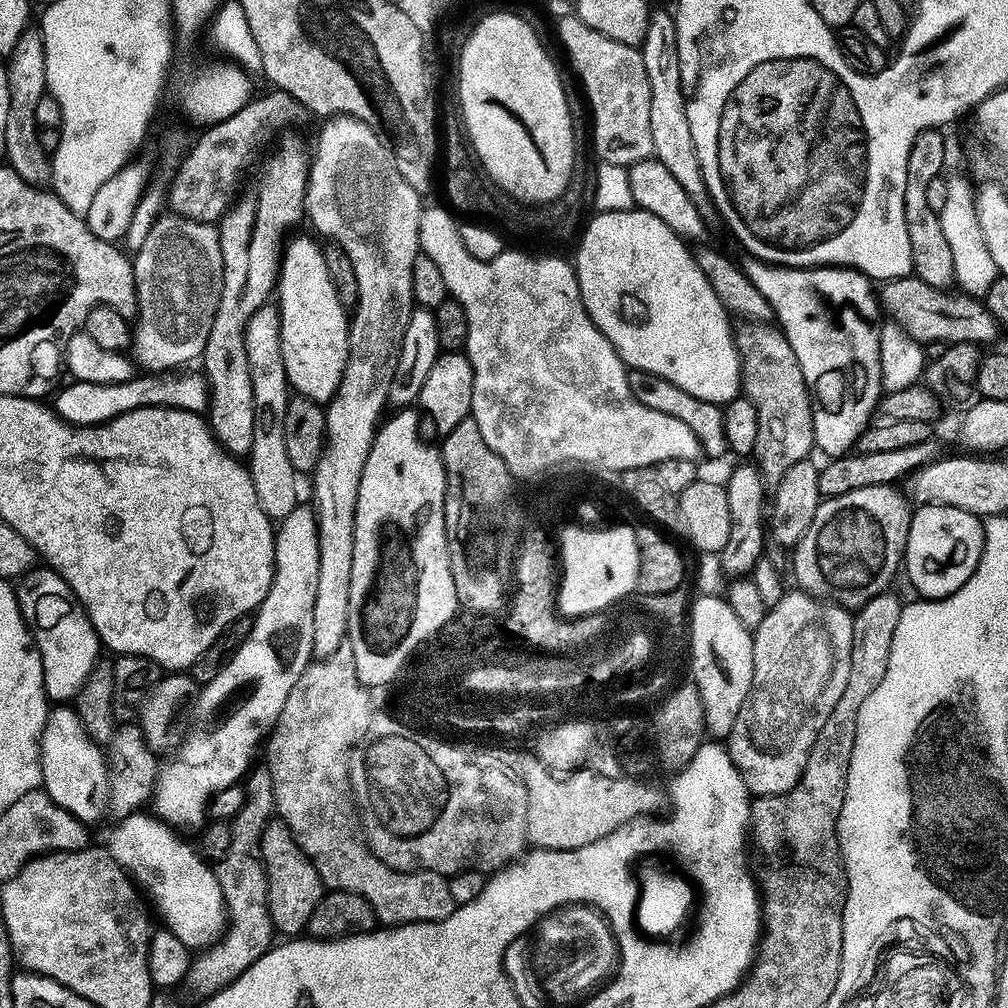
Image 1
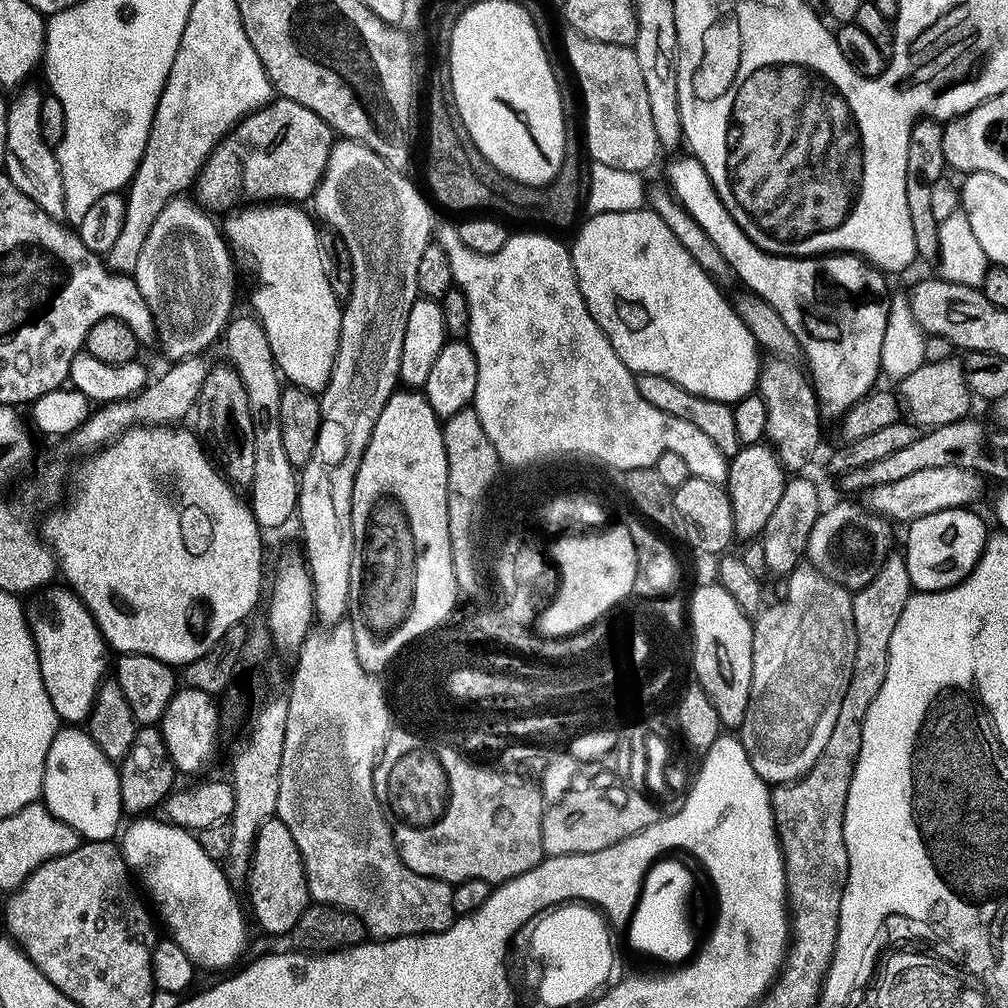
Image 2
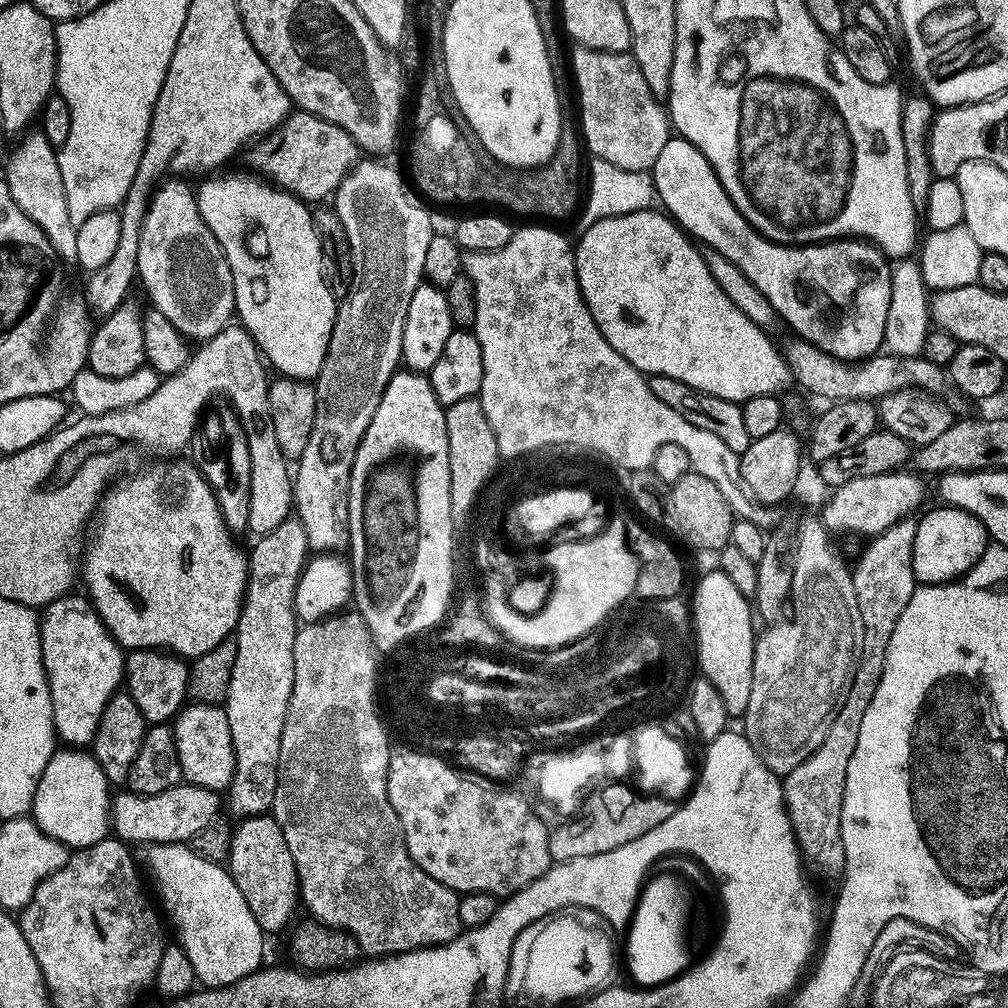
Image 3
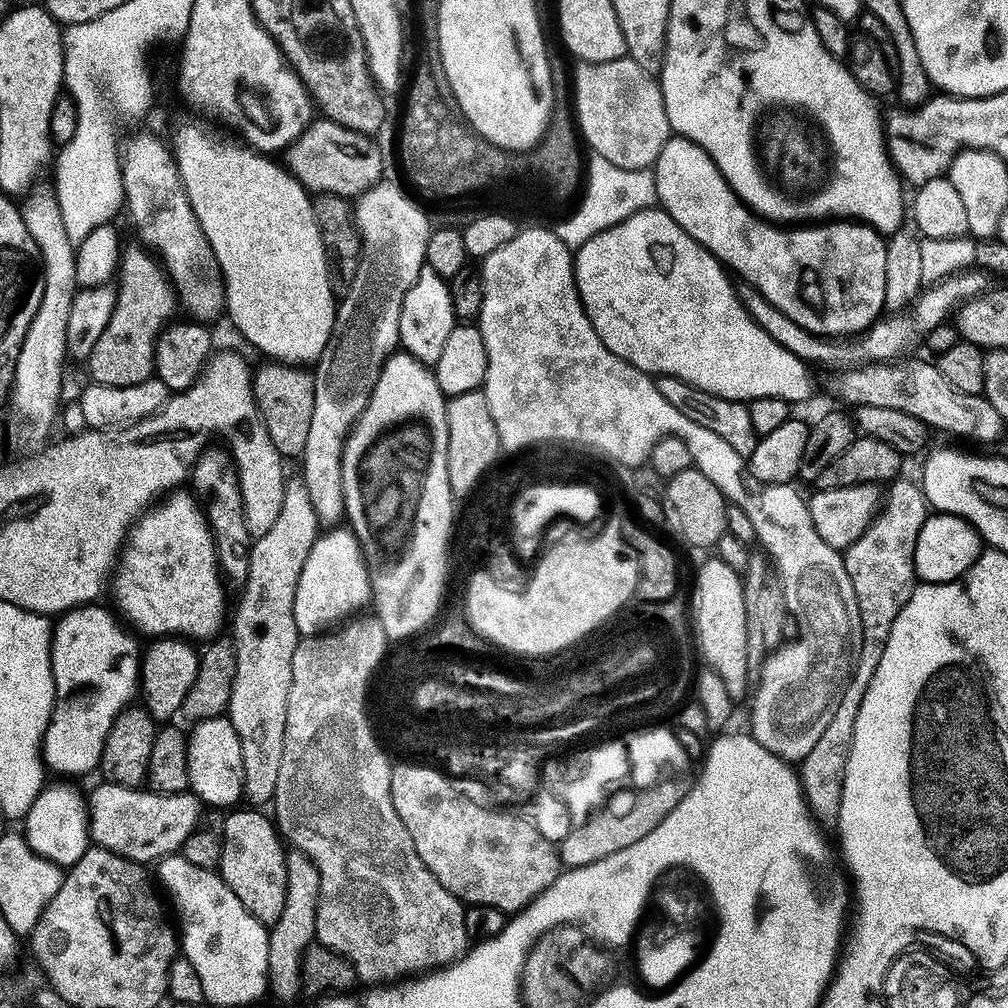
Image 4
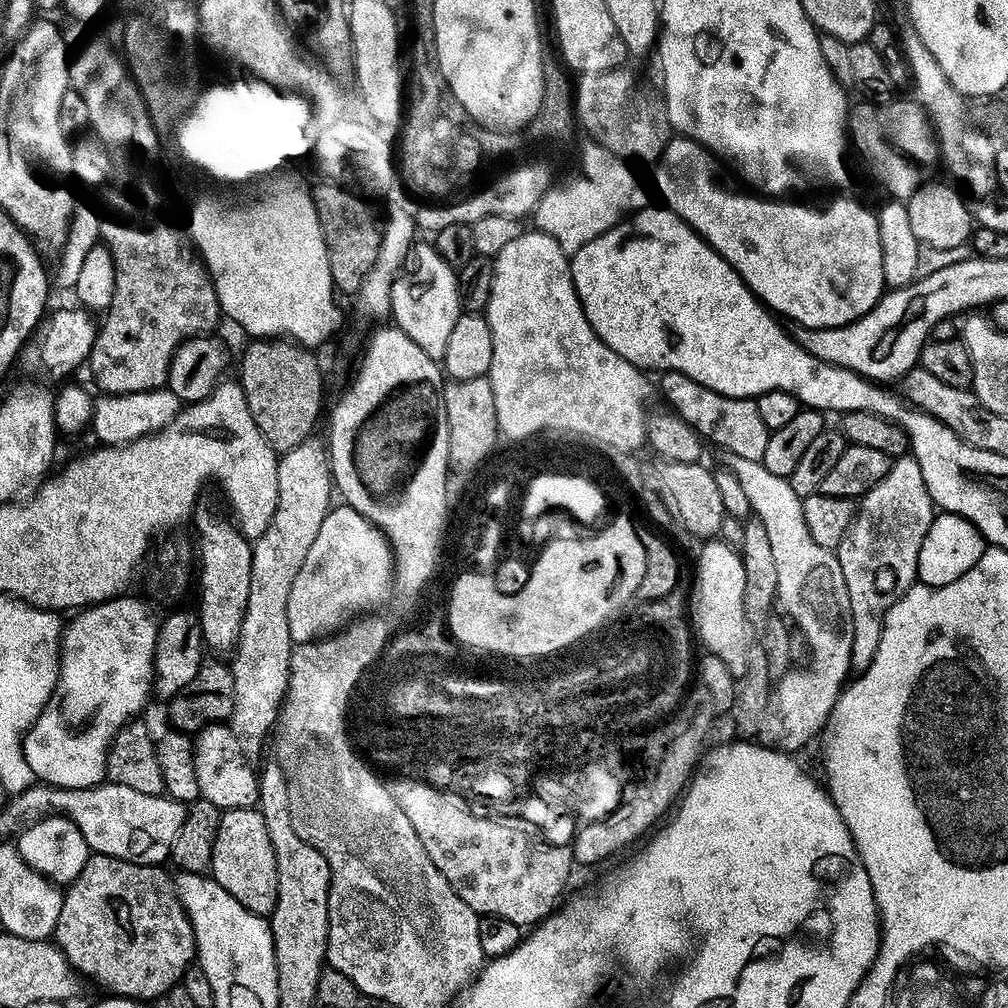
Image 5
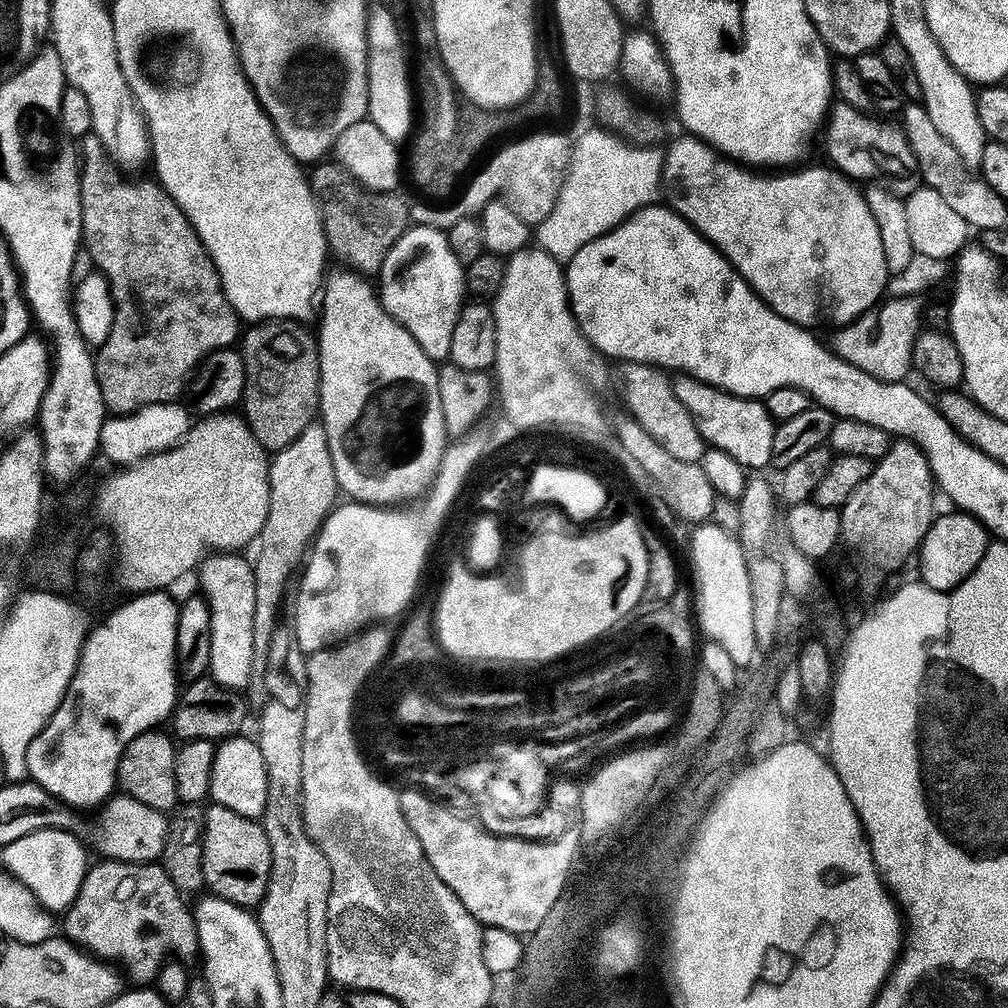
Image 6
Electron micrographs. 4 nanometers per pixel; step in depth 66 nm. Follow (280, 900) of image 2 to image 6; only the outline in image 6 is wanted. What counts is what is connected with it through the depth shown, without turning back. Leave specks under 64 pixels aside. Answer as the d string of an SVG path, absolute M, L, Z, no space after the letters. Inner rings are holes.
M212 804L204 808L204 841L202 842L202 874L207 891L222 897L226 902L234 902L240 908L259 909L270 882L270 842L266 842L266 830L260 820L251 820L226 810L226 806Z

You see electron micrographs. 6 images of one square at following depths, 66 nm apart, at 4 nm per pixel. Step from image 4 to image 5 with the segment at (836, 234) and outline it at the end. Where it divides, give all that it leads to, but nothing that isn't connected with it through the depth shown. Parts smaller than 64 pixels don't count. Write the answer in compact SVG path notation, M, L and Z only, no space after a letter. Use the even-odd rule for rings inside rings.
M673 135L668 145L662 150L660 157L655 161L656 167L656 188L660 191L663 203L674 214L678 214L692 227L694 231L703 238L706 243L717 252L725 262L734 269L740 277L744 279L744 285L755 294L757 300L763 302L773 313L781 317L789 316L793 325L800 325L808 328L832 328L842 327L858 319L862 319L871 310L886 292L884 275L882 274L882 242L878 238L878 222L876 212L868 209L866 205L859 204L856 200L851 200L844 194L836 194L833 200L825 202L821 208L815 208L812 204L795 204L792 198L769 198L763 194L753 194L751 191L739 192L736 188L731 188L726 181L720 177L720 168L717 157L709 152L702 144L683 135Z

